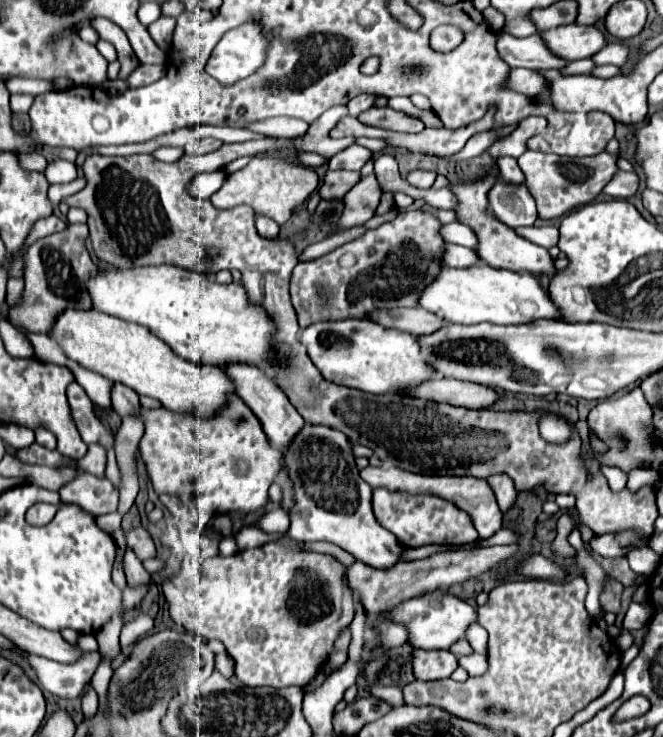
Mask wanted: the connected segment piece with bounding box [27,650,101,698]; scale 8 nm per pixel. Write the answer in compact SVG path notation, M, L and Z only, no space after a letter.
M87 652L81 660L73 664L61 664L39 656L29 656L29 670L35 672L39 686L47 692L53 692L61 698L75 698L85 694L87 684L91 682L91 668L97 668L101 654Z

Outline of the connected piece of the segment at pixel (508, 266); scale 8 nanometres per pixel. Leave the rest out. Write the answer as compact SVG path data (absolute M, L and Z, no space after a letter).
M493 160L491 170L485 176L481 176L479 180L465 182L465 184L449 184L447 186L457 198L457 206L453 208L453 212L457 214L457 222L467 224L475 232L475 236L477 236L475 252L491 268L505 268L505 270L515 270L515 272L541 272L541 274L553 276L555 268L553 268L553 260L551 260L549 252L545 248L521 238L519 234L515 234L513 228L509 228L503 222L499 222L487 210L487 192L497 182L497 178L499 178L499 168L497 168L497 160Z

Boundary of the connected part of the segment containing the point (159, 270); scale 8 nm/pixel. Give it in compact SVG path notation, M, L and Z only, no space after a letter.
M171 264L99 268L99 272L87 280L87 292L95 310L141 324L167 342L183 360L219 366L225 362L263 364L271 358L271 352L267 352L271 318L263 308L255 308L247 302L247 294L237 282L217 284L205 274Z

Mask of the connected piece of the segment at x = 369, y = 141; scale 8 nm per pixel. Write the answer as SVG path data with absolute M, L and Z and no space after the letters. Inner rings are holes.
M360 137L356 142L371 150L373 153L381 153L387 146L387 143L384 140L381 139L373 139L373 138L366 138L366 137Z

